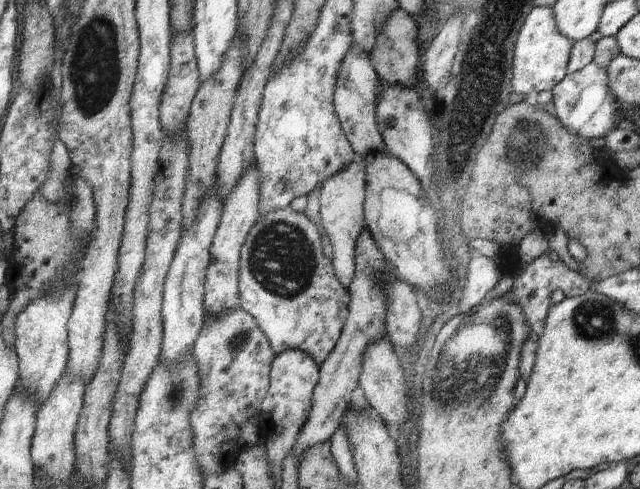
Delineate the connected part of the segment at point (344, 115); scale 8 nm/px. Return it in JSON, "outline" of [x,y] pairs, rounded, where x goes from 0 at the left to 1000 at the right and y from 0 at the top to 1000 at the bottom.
{"outline":[[[545,94],[547,102],[538,110],[538,127],[531,135],[528,172],[525,174],[523,223],[538,264],[538,274],[547,286],[556,321],[581,319],[581,315],[608,317],[600,299],[598,278],[588,252],[588,213],[594,209],[595,164],[577,127],[578,112],[566,102]]]}

